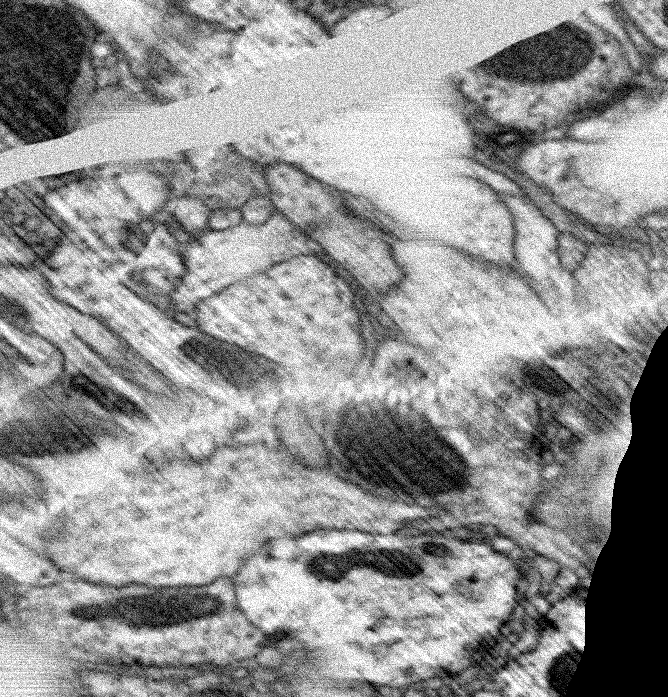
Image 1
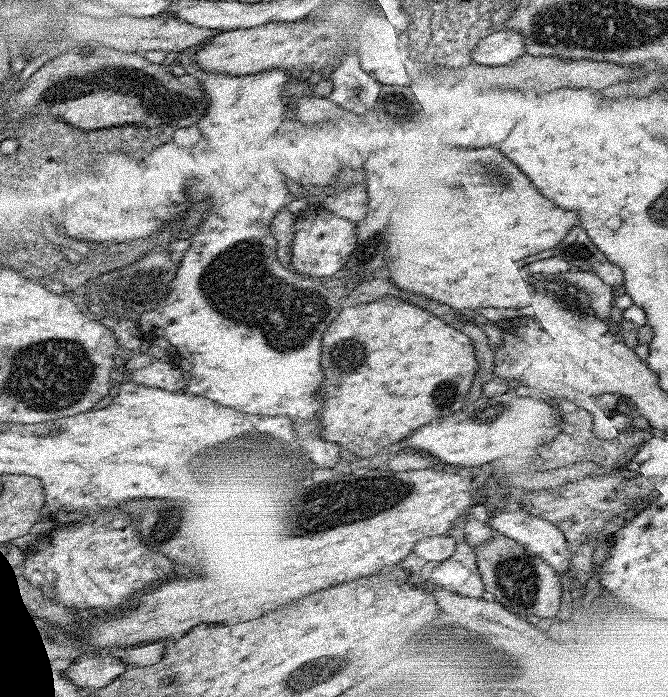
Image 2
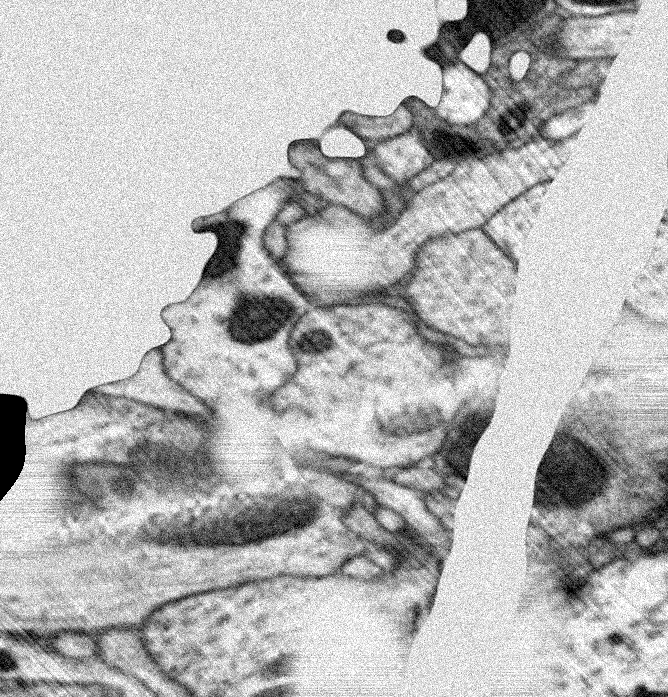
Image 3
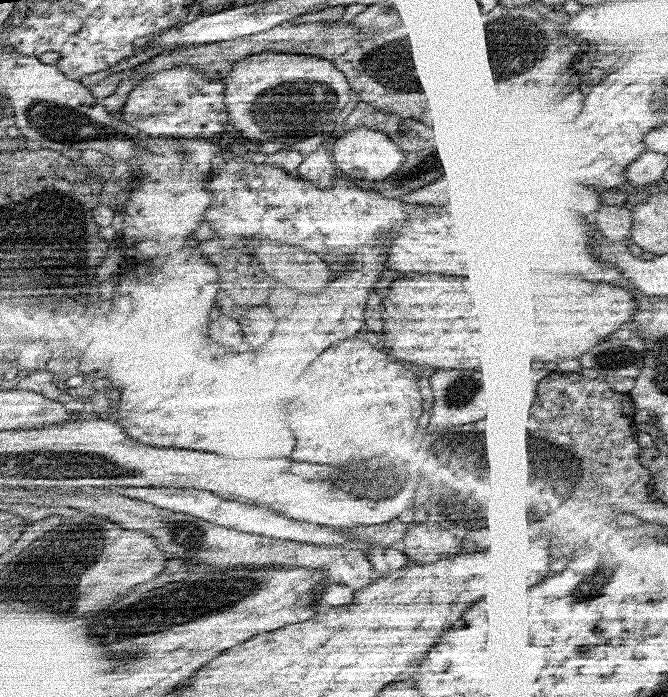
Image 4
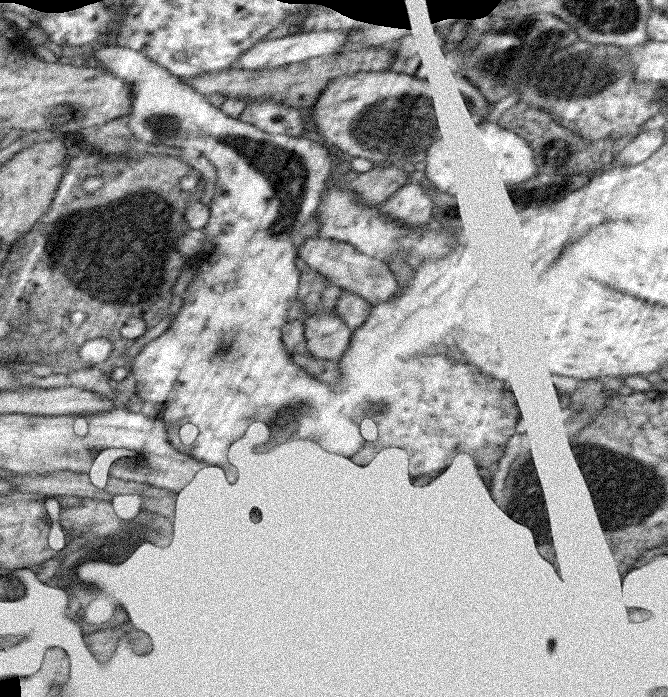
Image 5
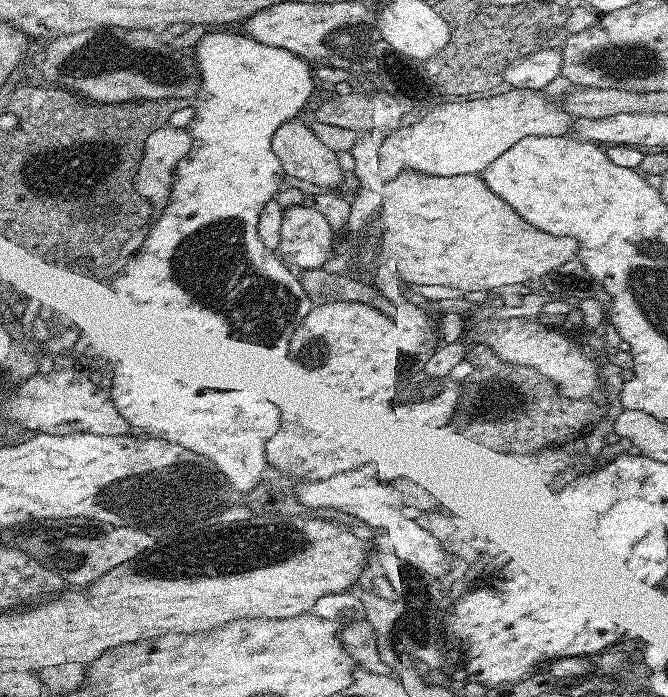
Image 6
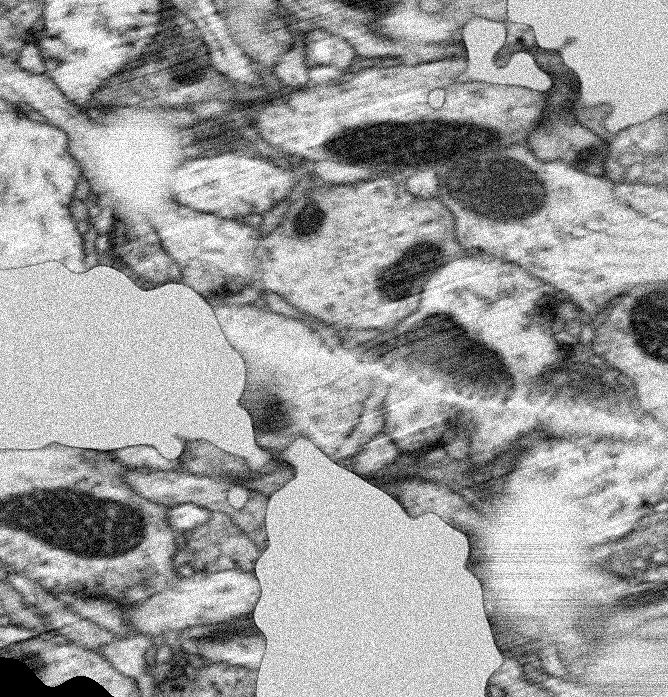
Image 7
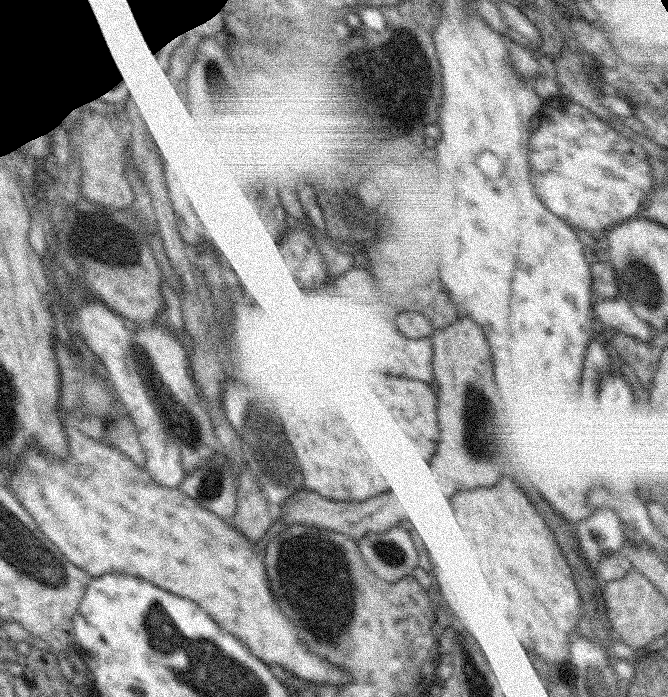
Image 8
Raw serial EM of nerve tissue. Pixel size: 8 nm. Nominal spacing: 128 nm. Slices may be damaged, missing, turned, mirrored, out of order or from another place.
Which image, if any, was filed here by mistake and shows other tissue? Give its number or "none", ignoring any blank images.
none

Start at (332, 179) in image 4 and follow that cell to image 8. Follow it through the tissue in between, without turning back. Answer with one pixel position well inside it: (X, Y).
(614, 314)

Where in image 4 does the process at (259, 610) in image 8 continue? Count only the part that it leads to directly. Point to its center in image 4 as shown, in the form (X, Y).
(321, 670)

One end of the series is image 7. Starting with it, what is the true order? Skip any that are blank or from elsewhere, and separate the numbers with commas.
7, 2, 6, 3, 5, 4, 1, 8

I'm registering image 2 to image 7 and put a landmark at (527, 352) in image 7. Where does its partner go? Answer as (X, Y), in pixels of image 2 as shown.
(198, 318)

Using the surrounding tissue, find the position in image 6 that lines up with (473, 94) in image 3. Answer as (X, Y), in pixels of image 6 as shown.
(438, 37)

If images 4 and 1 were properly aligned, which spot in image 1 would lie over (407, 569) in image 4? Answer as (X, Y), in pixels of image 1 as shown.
(280, 467)

